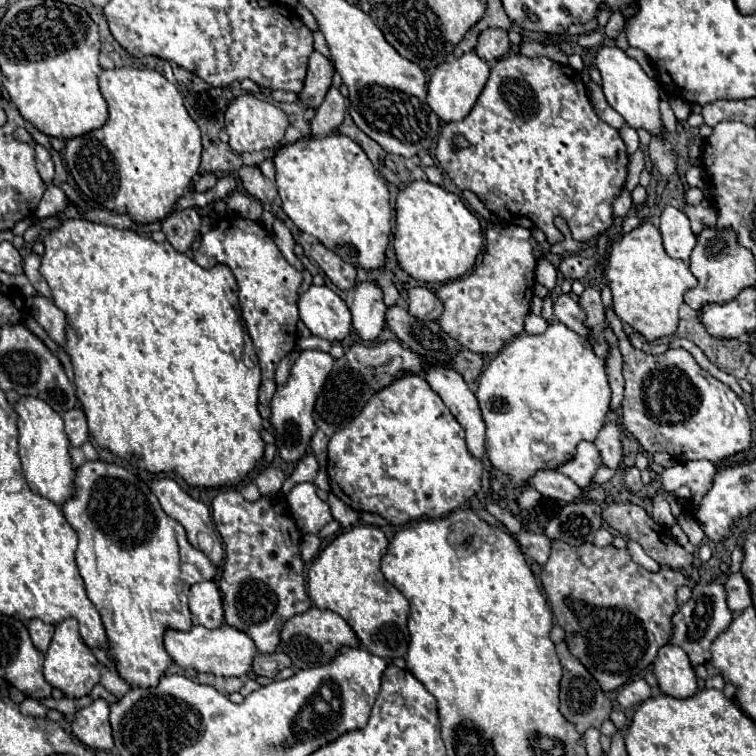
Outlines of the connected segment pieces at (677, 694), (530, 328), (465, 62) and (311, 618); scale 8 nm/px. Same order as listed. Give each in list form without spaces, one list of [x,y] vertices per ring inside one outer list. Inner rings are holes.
[[[663,645],[653,661],[653,675],[661,693],[675,699],[687,699],[697,691],[697,677],[689,665],[687,653],[675,645]]]
[[[527,315],[527,319],[525,319],[525,331],[529,335],[539,335],[547,327],[549,327],[549,323],[543,317],[539,317],[539,315]]]
[[[469,51],[469,53],[461,55],[459,59],[453,59],[449,63],[445,61],[435,69],[433,77],[429,79],[427,103],[437,113],[437,117],[445,123],[465,119],[469,115],[469,111],[473,109],[479,93],[483,91],[487,77],[489,77],[489,65],[483,59],[479,59],[475,51]]]
[[[311,607],[303,615],[291,617],[281,631],[279,649],[291,657],[293,669],[307,669],[307,667],[319,667],[323,663],[329,663],[331,659],[335,659],[335,655],[339,655],[343,647],[359,647],[359,639],[355,631],[351,631],[351,627],[345,623],[345,619],[333,611]]]

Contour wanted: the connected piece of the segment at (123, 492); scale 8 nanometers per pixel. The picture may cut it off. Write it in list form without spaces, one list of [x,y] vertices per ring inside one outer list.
[[[87,461],[75,467],[73,489],[75,493],[61,505],[61,511],[79,535],[79,573],[83,577],[87,597],[101,613],[111,645],[109,653],[117,661],[119,675],[129,685],[153,687],[159,683],[167,665],[171,665],[171,659],[163,649],[165,629],[191,629],[187,593],[193,584],[213,580],[217,569],[199,549],[187,541],[183,526],[165,515],[153,491],[135,473],[129,473],[127,469],[109,465],[105,461]]]

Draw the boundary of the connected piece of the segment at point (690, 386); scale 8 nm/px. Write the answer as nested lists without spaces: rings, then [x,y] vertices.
[[[609,307],[605,311],[607,321],[615,335],[619,337],[619,347],[623,355],[623,377],[625,377],[625,399],[623,399],[623,427],[641,443],[643,451],[653,457],[655,453],[669,453],[675,461],[685,463],[693,459],[707,459],[711,463],[721,463],[751,445],[751,423],[741,399],[721,381],[713,379],[707,371],[703,371],[693,355],[685,349],[669,349],[663,355],[647,355],[639,349],[633,349],[623,331],[621,319]]]

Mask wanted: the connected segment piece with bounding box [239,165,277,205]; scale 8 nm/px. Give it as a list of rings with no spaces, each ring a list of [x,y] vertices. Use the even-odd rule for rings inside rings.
[[[243,165],[239,169],[239,175],[241,175],[241,181],[243,181],[243,187],[247,189],[247,193],[251,197],[261,201],[263,205],[273,203],[273,199],[277,197],[277,187],[267,177],[263,177],[263,173],[257,167]]]

